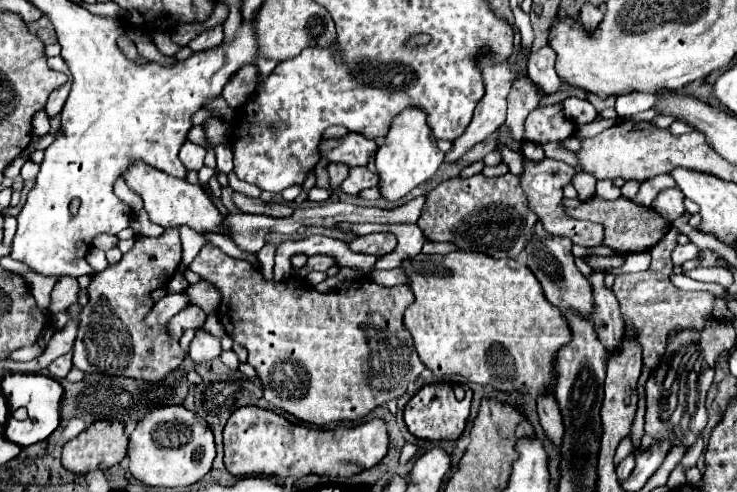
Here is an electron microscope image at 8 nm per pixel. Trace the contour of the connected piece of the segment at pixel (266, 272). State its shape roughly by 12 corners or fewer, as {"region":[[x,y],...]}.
{"region":[[263,246],[257,252],[263,276],[273,278],[276,247]]}

